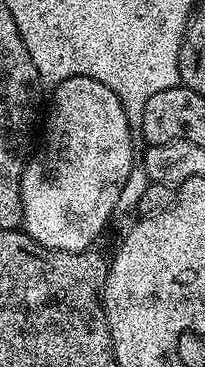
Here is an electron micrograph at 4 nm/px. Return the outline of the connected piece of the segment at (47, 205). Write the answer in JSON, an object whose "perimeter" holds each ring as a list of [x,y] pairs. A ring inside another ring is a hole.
{"perimeter":[[[70,77],[54,86],[55,114],[51,117],[51,149],[47,157],[55,168],[55,177],[47,177],[47,169],[41,162],[32,160],[24,168],[21,179],[21,203],[23,204],[22,228],[37,243],[57,251],[81,253],[92,248],[91,245],[108,228],[113,207],[117,207],[117,198],[125,179],[137,165],[137,149],[131,146],[133,126],[128,123],[125,107],[105,83],[88,77]]]}

